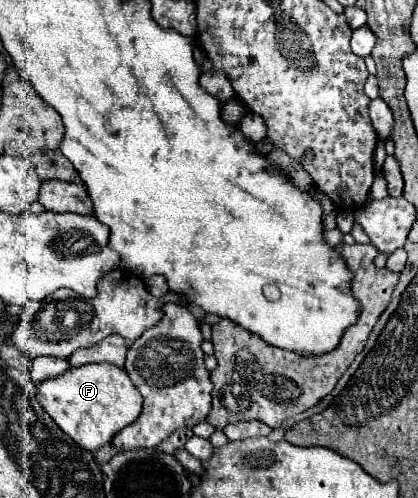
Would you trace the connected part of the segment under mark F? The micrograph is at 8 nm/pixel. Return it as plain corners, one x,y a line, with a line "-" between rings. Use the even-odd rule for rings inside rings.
113,364
69,368
63,376
39,384
37,400
61,430
89,452
109,446
119,430
141,416
141,392
133,386
127,372

